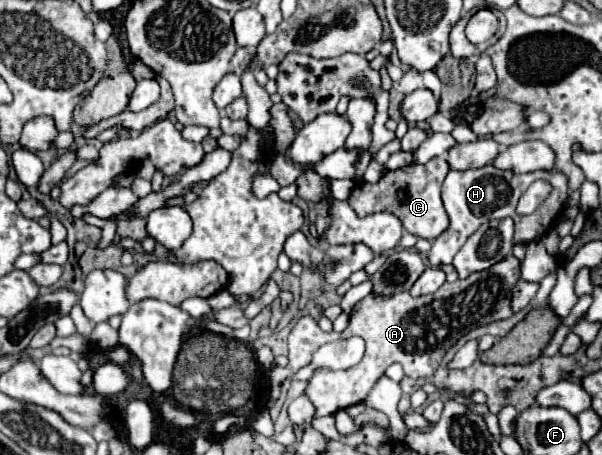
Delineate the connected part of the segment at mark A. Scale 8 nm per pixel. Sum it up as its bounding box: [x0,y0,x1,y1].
[289,256,519,416]

